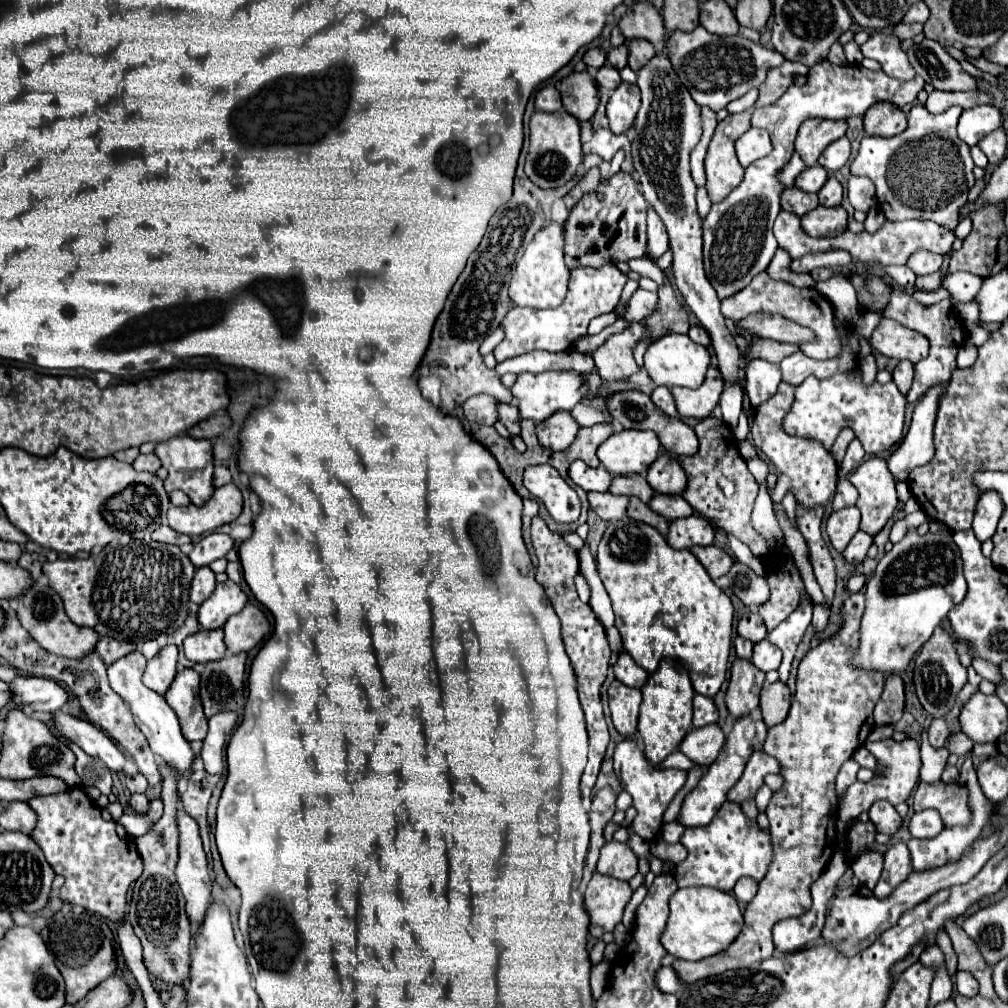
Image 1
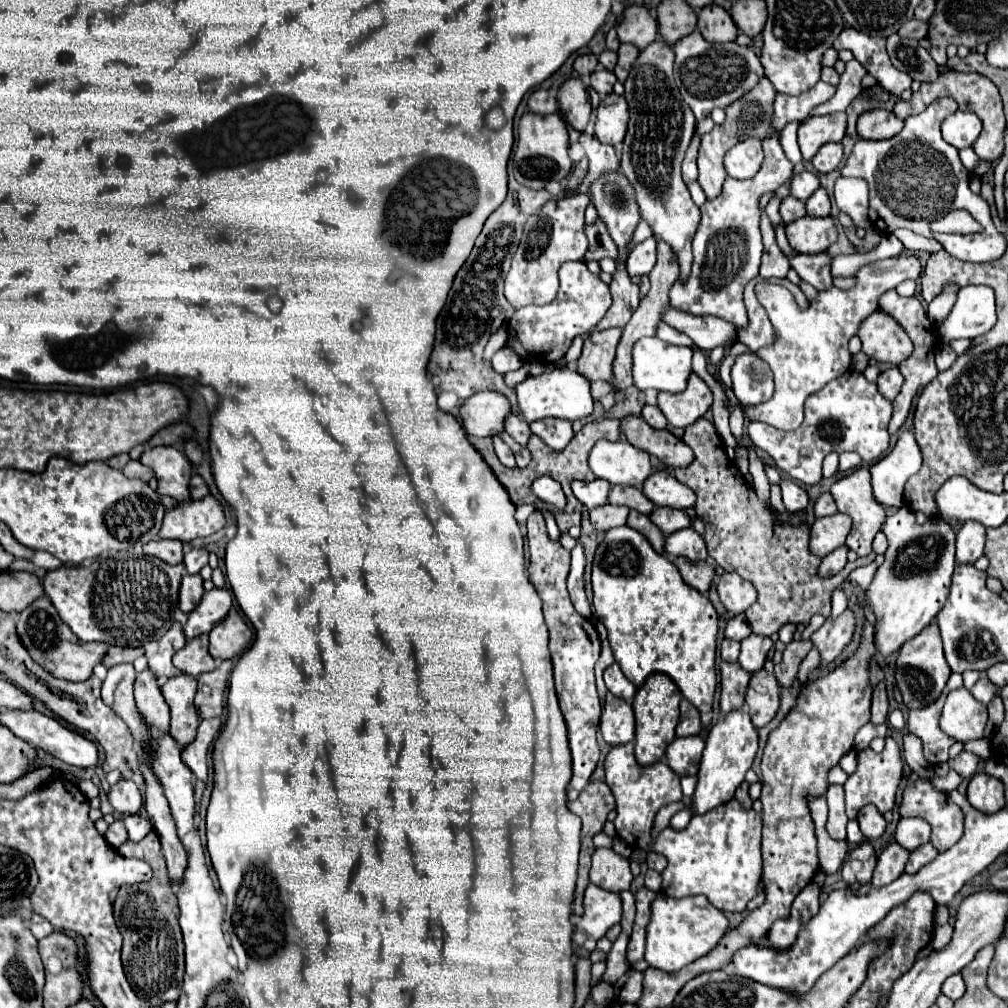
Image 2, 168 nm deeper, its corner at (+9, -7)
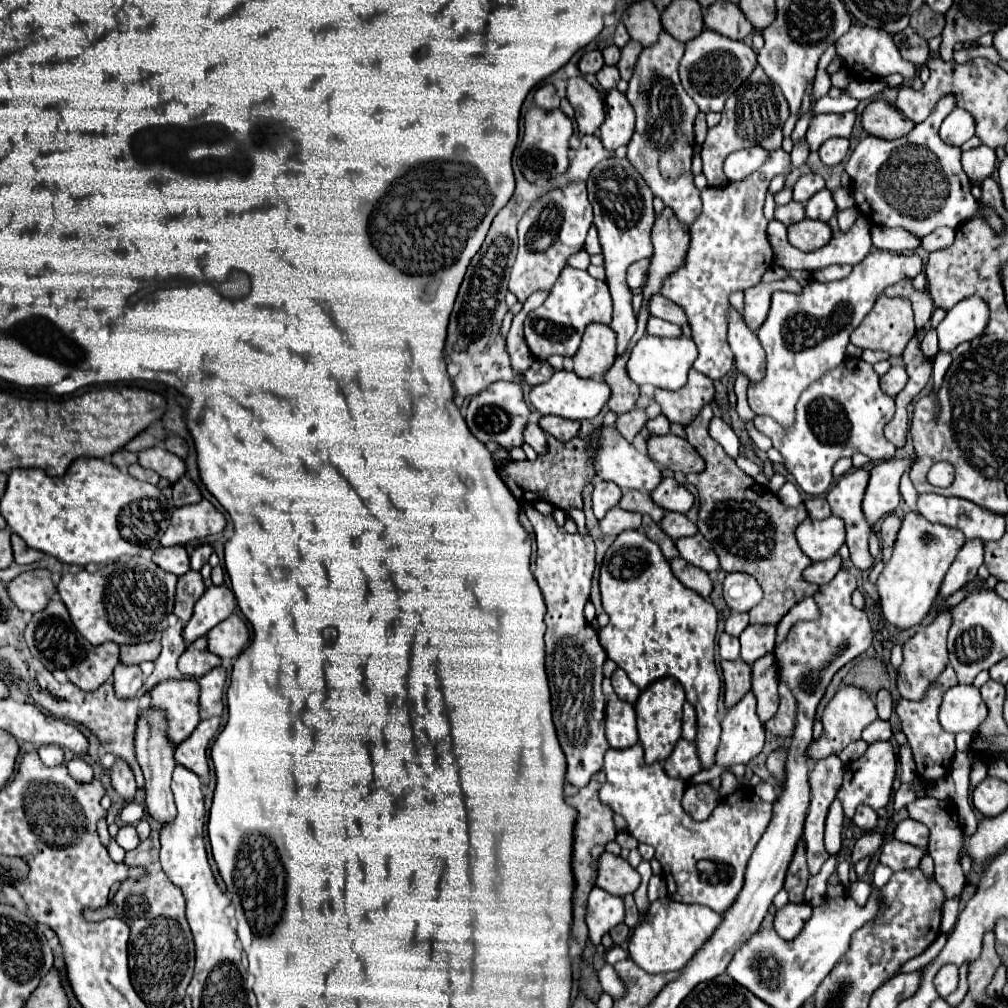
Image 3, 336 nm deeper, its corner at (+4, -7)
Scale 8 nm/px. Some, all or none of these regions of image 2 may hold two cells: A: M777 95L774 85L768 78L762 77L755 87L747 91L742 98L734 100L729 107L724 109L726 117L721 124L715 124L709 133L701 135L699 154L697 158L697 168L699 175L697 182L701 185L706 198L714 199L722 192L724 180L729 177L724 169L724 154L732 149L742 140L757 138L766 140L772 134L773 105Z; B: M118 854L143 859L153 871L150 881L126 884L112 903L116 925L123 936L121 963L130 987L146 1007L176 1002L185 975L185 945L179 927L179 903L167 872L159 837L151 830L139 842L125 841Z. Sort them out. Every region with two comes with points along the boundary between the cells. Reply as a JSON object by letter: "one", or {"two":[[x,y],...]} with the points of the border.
{"A":"one","B":"one"}

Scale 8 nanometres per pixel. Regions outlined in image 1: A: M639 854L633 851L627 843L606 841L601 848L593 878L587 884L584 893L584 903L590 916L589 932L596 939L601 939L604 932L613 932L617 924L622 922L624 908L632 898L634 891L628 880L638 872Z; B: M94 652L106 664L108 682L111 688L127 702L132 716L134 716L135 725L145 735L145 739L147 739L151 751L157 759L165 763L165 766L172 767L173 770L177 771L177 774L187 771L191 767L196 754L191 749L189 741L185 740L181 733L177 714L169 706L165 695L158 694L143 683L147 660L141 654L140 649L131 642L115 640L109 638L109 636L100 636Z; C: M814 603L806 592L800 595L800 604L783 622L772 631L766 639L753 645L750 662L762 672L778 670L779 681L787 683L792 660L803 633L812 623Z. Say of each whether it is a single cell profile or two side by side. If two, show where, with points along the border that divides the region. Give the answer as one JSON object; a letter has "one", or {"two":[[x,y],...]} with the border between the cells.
{"A":{"two":[[595,871],[611,875],[627,881]]},"B":{"two":[[135,646],[132,650],[107,666]]},"C":{"two":[[765,639],[768,639],[781,651],[778,669]]}}

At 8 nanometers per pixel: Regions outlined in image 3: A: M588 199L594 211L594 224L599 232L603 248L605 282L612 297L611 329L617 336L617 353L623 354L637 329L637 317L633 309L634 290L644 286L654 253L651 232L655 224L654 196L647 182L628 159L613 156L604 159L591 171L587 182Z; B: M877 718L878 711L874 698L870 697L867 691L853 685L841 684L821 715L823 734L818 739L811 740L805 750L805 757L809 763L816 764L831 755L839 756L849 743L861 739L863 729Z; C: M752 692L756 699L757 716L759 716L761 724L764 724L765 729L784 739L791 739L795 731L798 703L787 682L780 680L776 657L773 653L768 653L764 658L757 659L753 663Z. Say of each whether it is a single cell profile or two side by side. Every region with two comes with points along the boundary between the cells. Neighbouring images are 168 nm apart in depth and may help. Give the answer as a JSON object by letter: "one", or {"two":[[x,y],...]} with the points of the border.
{"A":{"two":[[649,258],[638,258],[627,268],[625,280],[633,290]]},"B":"one","C":{"two":[[779,679],[777,683],[779,697],[777,710],[773,716],[763,723]]}}

